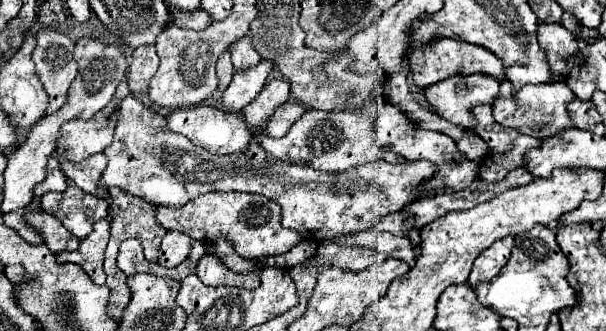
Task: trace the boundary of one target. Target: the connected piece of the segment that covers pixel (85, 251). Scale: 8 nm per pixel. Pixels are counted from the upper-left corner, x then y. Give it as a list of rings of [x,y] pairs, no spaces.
[[[103,218],[93,226],[93,232],[79,244],[75,252],[61,252],[57,254],[57,260],[61,264],[71,262],[81,266],[95,284],[103,286],[105,284],[103,252],[107,248],[107,240],[109,240],[109,218]]]

